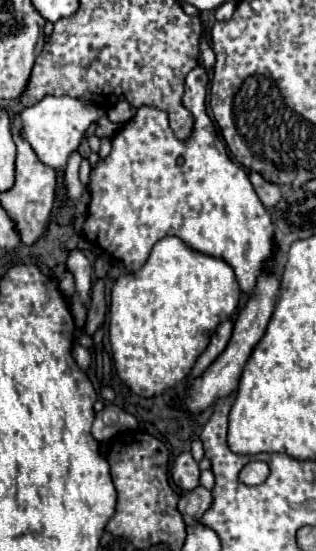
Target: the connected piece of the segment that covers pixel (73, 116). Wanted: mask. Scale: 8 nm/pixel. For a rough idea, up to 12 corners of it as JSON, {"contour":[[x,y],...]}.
{"contour":[[70,96],[20,112],[20,136],[50,168],[66,168],[104,114]]}

